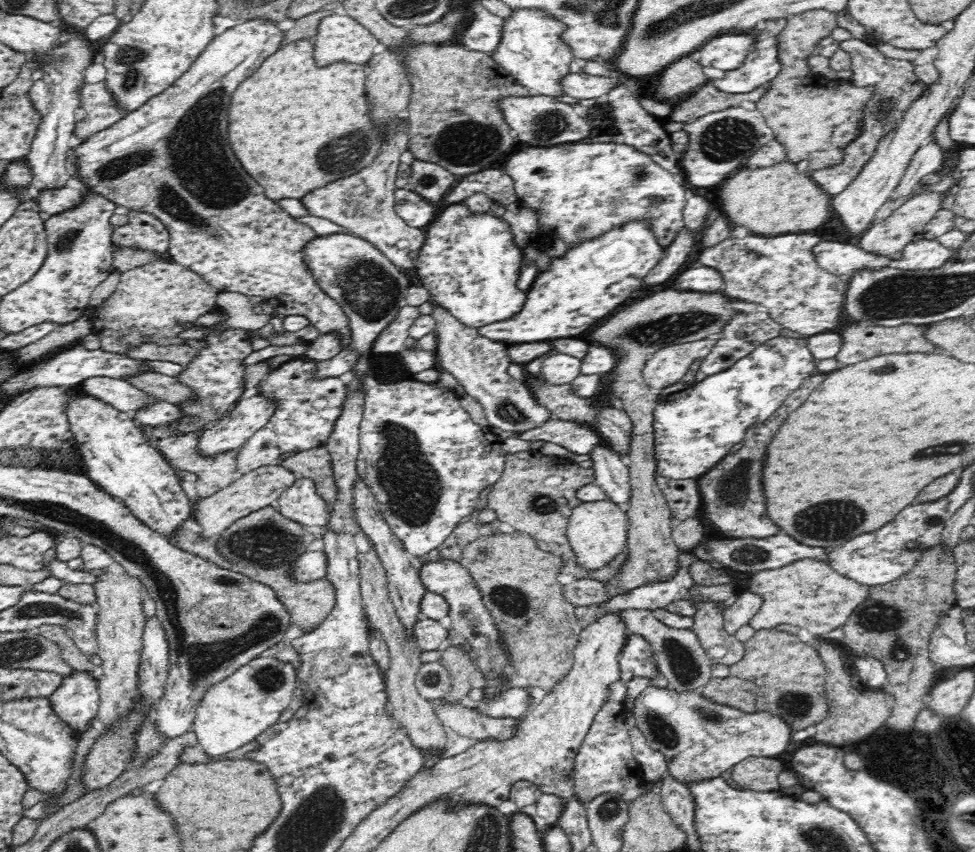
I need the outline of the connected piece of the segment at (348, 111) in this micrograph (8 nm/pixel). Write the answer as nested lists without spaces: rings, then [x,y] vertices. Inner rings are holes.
[[[310,38],[281,46],[236,88],[229,104],[228,134],[232,150],[236,152],[246,172],[264,188],[265,195],[273,201],[284,198],[300,200],[314,188],[360,172],[362,168],[370,166],[381,153],[382,142],[371,123],[365,92],[368,72],[366,65],[334,62],[320,68],[316,64],[313,50]]]

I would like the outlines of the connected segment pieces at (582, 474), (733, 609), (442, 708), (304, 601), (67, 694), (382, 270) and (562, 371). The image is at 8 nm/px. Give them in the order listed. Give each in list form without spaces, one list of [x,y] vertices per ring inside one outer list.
[[[529,449],[517,450],[516,453],[507,454],[505,469],[487,496],[487,508],[494,510],[498,520],[512,525],[514,530],[529,534],[546,552],[562,558],[574,578],[596,579],[606,584],[623,567],[627,549],[622,550],[606,566],[584,572],[584,568],[577,564],[567,539],[567,524],[572,510],[568,502],[576,495],[578,488],[590,482],[595,482],[594,469],[580,468],[576,463],[544,456]]]
[[[749,589],[739,592],[738,599],[724,612],[724,630],[734,635],[738,628],[755,616],[758,609],[764,604],[764,599]]]
[[[443,698],[430,701],[443,726],[449,726],[462,736],[476,740],[508,740],[516,736],[517,718],[492,718],[474,708],[466,708],[460,702],[449,704]]]
[[[266,506],[236,520],[224,531],[216,542],[220,554],[232,562],[234,572],[244,573],[260,584],[268,585],[280,603],[287,608],[291,624],[296,624],[302,631],[309,632],[318,628],[324,618],[330,614],[336,602],[336,593],[331,582],[325,578],[301,582],[291,577],[293,562],[308,550],[316,536],[307,527],[285,517],[280,511]]]
[[[72,670],[72,674],[64,676],[62,684],[49,696],[51,707],[54,712],[63,720],[70,728],[79,734],[88,730],[90,720],[97,716],[100,706],[100,693],[97,691],[98,679],[94,677],[92,672],[80,672]]]
[[[334,233],[326,236],[316,236],[303,248],[304,260],[307,269],[312,273],[320,288],[331,296],[342,308],[350,321],[352,330],[352,343],[331,360],[318,364],[315,370],[316,379],[326,379],[329,376],[342,376],[344,372],[352,370],[360,358],[372,354],[374,340],[396,318],[398,310],[407,304],[406,293],[410,287],[411,279],[403,270],[397,267],[384,253],[378,250],[372,243],[352,235],[351,233]]]
[[[552,354],[542,360],[541,378],[550,385],[571,384],[581,374],[582,360],[568,354]]]

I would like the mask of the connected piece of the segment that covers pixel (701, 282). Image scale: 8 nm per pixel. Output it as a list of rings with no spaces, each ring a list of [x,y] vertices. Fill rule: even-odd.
[[[698,264],[686,269],[684,274],[676,276],[678,278],[678,288],[682,291],[712,293],[719,292],[724,283],[724,277],[720,271]]]

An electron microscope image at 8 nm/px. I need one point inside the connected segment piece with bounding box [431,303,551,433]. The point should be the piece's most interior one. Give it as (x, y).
(480, 365)

